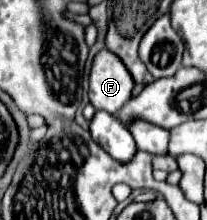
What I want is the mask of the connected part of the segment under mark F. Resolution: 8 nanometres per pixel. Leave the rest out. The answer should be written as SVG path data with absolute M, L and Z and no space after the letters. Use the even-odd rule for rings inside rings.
M107 49L99 51L89 77L91 105L115 115L131 99L133 87L135 81L131 79L131 73L123 61Z

